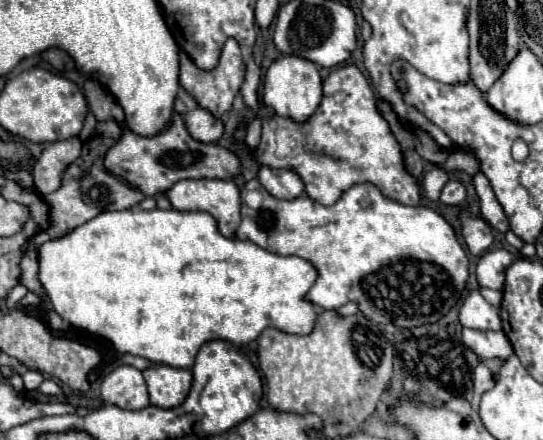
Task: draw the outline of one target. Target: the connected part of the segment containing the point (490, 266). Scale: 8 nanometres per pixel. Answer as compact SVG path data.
M498 249L498 251L488 251L480 257L478 267L476 267L476 279L480 283L480 287L488 287L488 289L502 289L502 279L504 279L504 271L506 267L516 259L516 255L508 253L506 249Z

